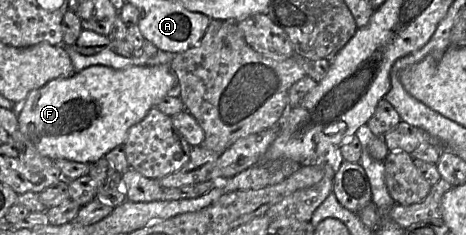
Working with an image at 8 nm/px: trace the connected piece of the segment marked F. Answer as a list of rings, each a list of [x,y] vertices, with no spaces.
[[[170,65],[131,66],[113,69],[90,66],[68,78],[57,78],[30,92],[18,113],[20,131],[34,144],[37,151],[52,160],[66,159],[88,163],[104,158],[113,148],[122,145],[128,130],[142,121],[148,112],[177,89],[177,80]]]

